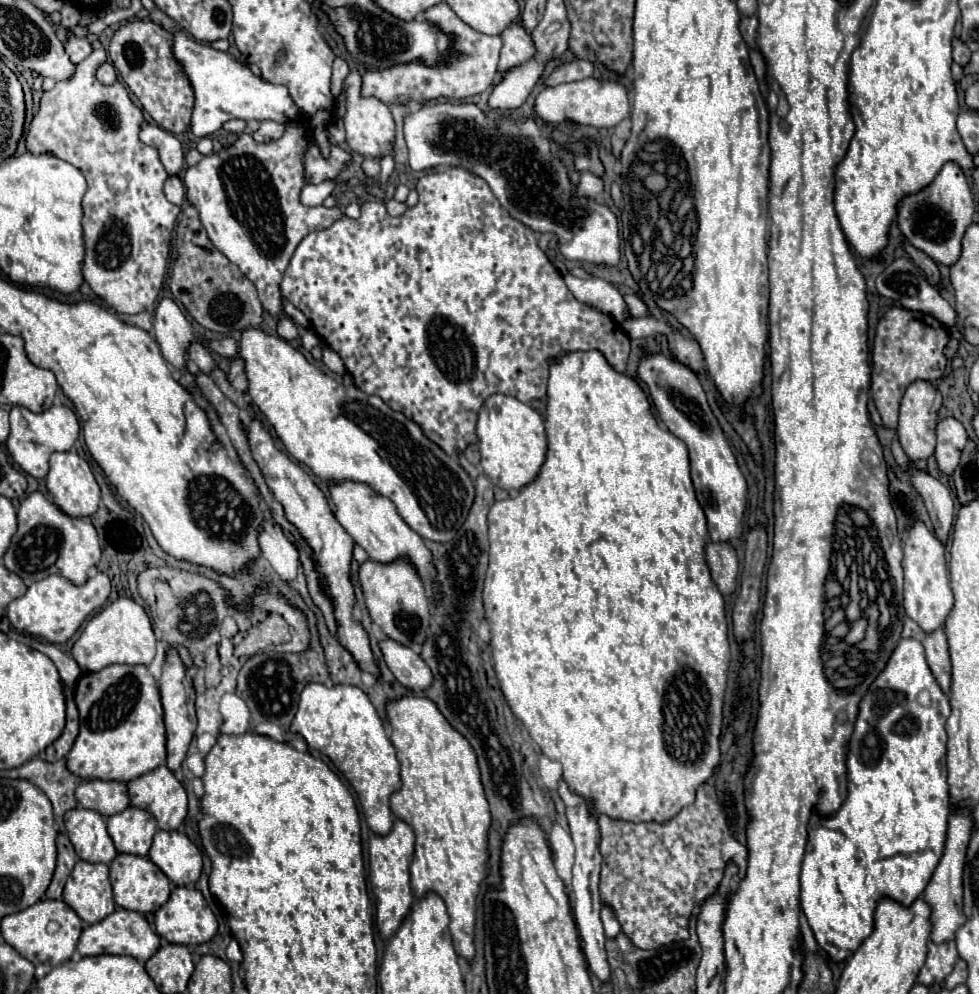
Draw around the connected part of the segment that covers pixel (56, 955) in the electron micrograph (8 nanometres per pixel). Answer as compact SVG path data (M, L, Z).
M39 900L37 904L5 916L1 924L1 934L9 946L13 946L21 956L25 956L33 964L49 964L57 966L61 962L67 962L71 954L75 952L77 940L81 936L83 922L81 918L63 902L63 900Z

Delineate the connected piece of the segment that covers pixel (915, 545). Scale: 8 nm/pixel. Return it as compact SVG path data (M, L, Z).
M913 524L909 536L903 542L903 574L905 574L905 588L903 588L903 606L909 618L913 618L925 634L935 632L941 628L953 608L953 592L947 578L947 560L943 544L925 528L925 524Z

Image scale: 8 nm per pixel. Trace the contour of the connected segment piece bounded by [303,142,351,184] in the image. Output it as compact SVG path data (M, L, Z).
M311 142L309 152L303 156L303 164L305 164L305 174L309 184L319 184L323 180L331 180L335 178L343 166L349 162L349 152L341 150L339 146L331 146L331 158L325 160L319 152L319 148Z

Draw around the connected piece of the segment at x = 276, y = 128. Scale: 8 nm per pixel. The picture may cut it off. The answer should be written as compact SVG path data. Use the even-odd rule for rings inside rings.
M261 122L259 130L253 134L253 138L257 142L271 142L271 140L279 140L285 132L285 126L283 124L277 124L277 122Z

